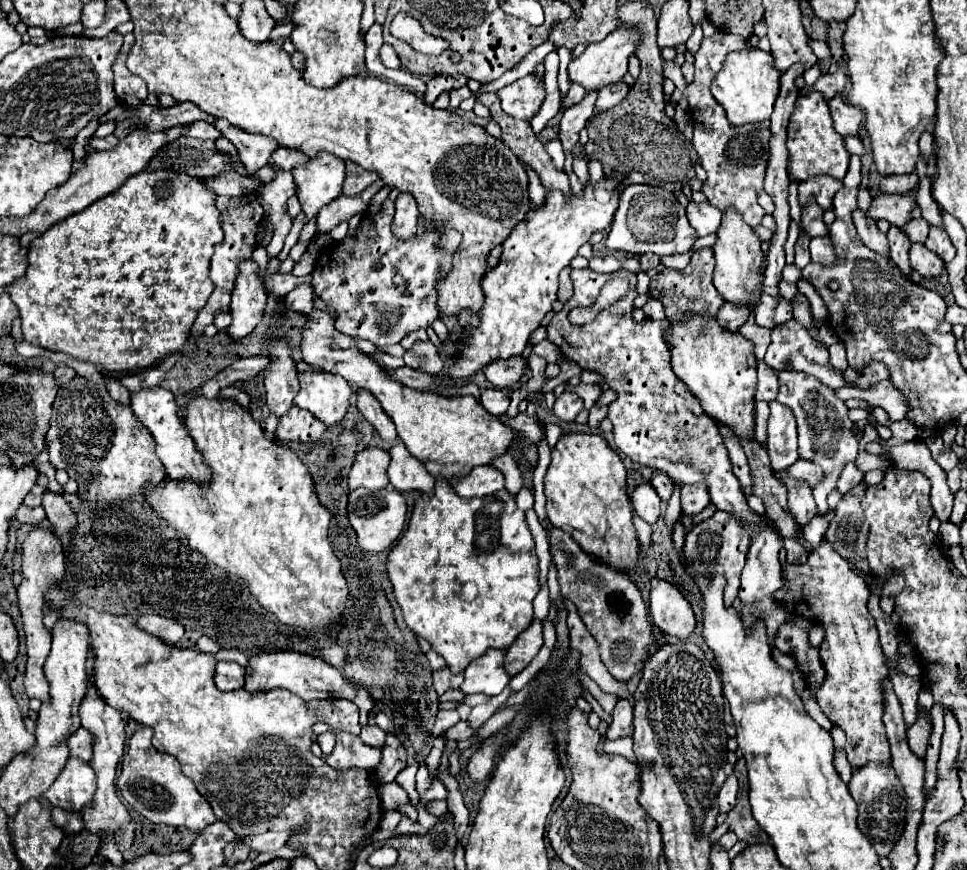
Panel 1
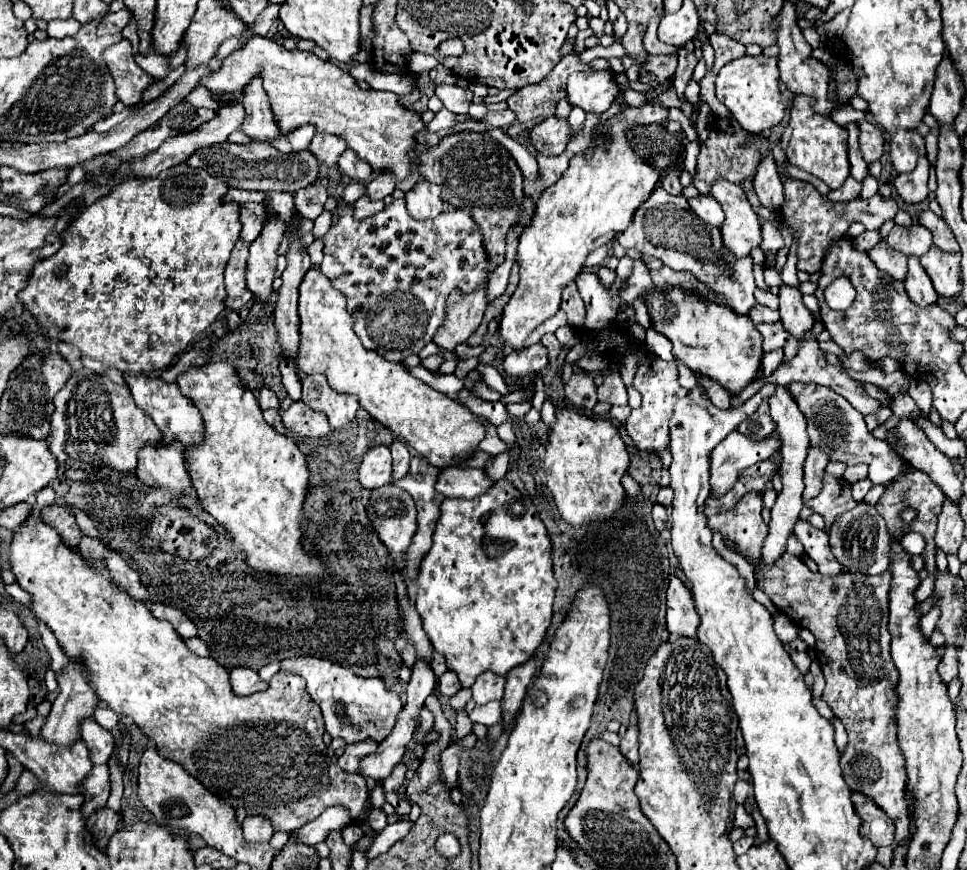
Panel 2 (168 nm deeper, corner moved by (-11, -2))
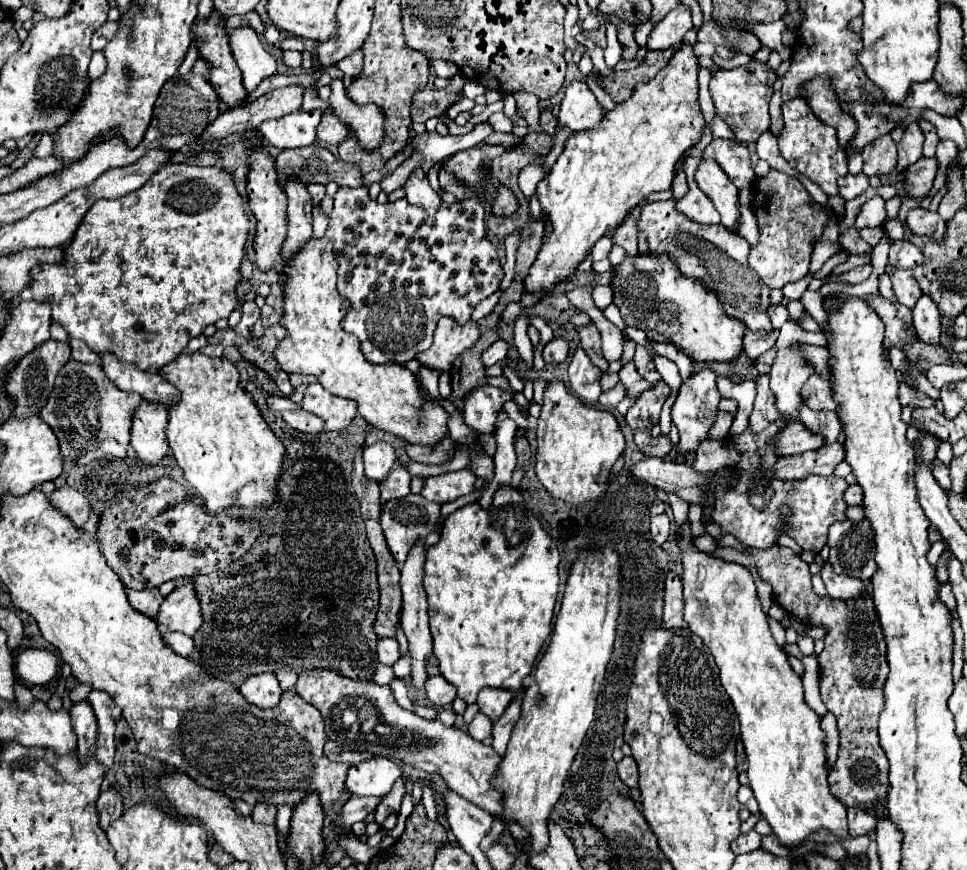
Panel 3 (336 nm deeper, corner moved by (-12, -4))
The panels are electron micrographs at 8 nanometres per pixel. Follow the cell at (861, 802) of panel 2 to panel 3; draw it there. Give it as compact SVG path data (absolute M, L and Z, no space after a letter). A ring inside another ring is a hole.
M850 807L848 809L848 831L850 831L850 837L870 835L874 829L876 829L874 815L866 813L860 807Z

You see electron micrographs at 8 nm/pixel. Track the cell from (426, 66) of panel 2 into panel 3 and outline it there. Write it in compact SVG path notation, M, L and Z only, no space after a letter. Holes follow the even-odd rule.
M434 61L432 67L434 67L436 75L444 77L444 79L450 79L450 77L454 77L458 73L456 67L454 67L454 63L450 63L450 61Z

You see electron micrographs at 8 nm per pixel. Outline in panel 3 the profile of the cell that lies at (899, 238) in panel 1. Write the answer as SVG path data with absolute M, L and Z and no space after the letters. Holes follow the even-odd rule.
M922 295L912 311L912 325L918 331L918 339L928 345L938 345L940 339L940 313L936 303Z

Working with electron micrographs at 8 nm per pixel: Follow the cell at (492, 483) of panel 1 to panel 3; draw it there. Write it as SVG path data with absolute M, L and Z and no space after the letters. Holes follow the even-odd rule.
M470 469L428 477L424 481L420 495L434 503L448 503L474 491L474 481L476 481L476 475Z

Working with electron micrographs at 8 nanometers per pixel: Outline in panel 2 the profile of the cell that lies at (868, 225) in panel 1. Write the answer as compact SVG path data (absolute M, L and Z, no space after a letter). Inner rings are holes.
M879 241L873 249L869 249L869 257L871 261L887 271L893 279L905 281L907 275L907 257L903 253L897 253L895 249L889 249L889 245L885 241Z

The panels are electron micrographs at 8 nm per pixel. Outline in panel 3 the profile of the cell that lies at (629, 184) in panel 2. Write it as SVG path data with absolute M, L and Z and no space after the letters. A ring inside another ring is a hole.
M682 43L670 63L652 81L638 83L628 101L618 103L612 111L606 111L596 129L570 135L552 171L544 181L538 183L542 211L550 217L554 231L544 239L538 257L530 267L530 275L524 279L526 291L536 293L542 287L550 289L558 281L570 279L576 273L576 265L590 253L592 245L600 237L616 229L632 207L644 203L650 193L668 191L672 187L676 163L680 161L684 151L696 145L702 137L704 117L698 105L698 71L700 65L698 57L694 55L694 45Z

